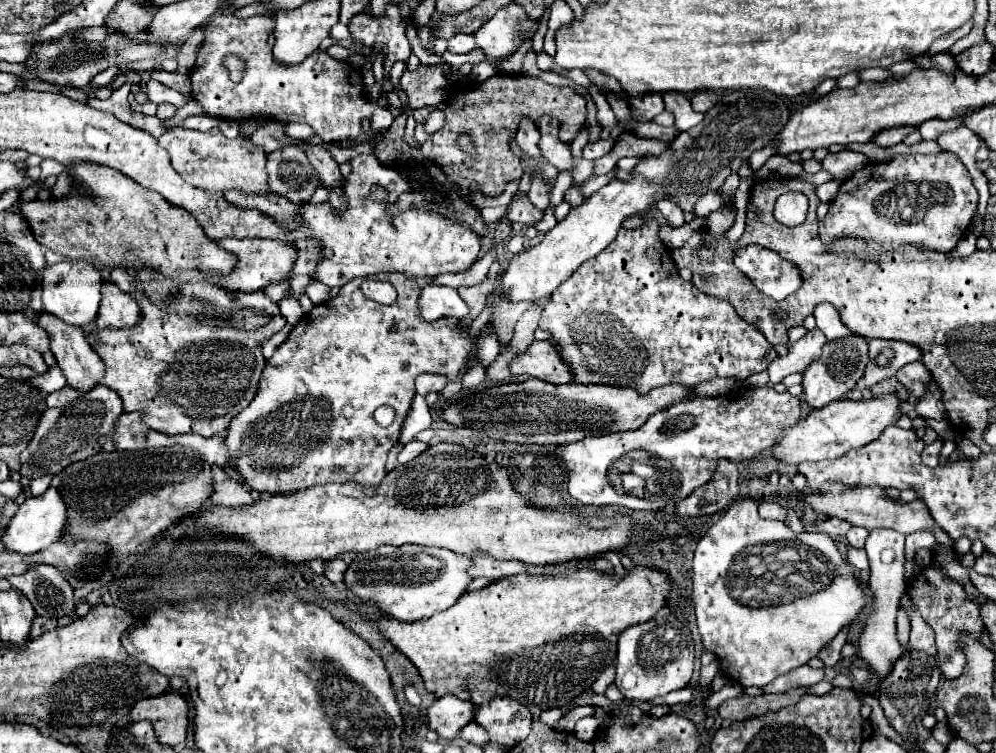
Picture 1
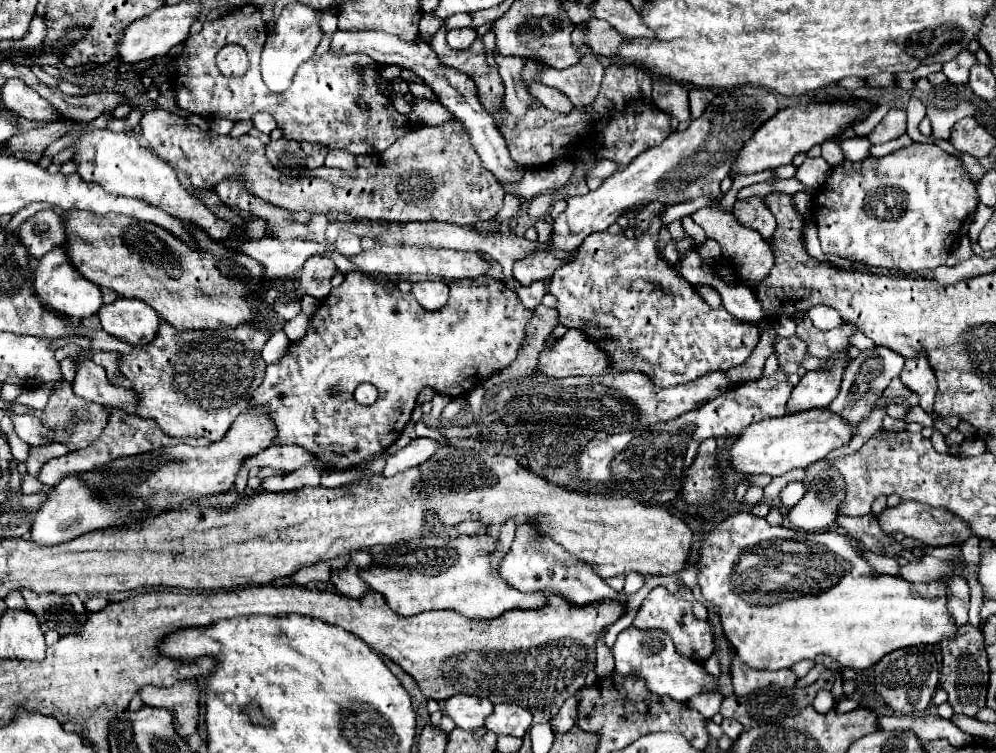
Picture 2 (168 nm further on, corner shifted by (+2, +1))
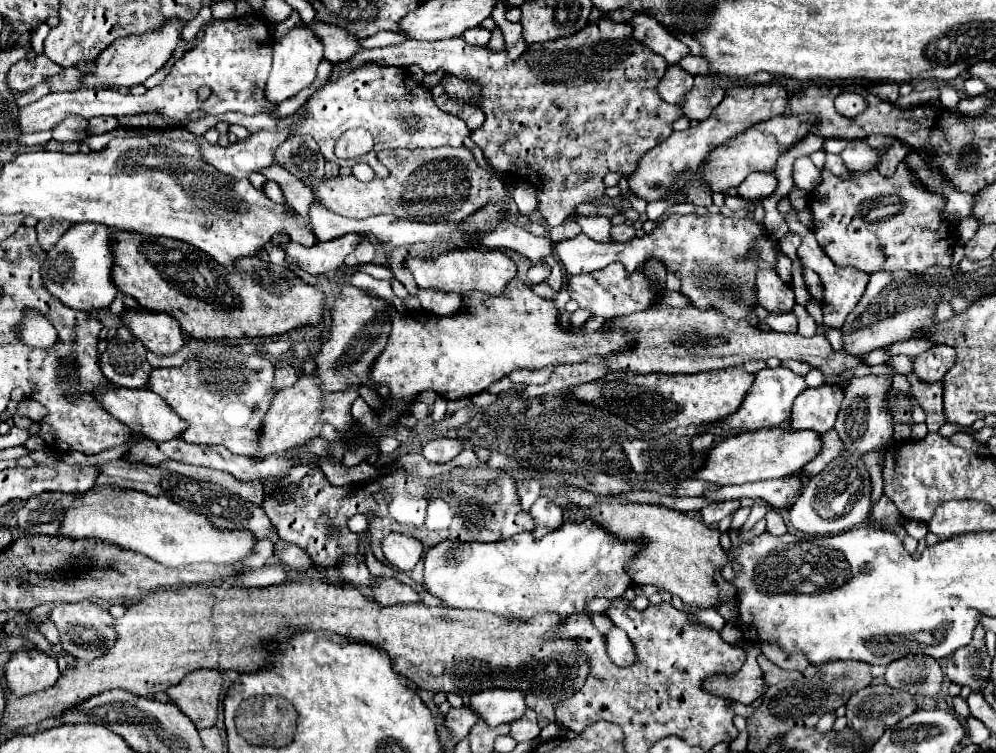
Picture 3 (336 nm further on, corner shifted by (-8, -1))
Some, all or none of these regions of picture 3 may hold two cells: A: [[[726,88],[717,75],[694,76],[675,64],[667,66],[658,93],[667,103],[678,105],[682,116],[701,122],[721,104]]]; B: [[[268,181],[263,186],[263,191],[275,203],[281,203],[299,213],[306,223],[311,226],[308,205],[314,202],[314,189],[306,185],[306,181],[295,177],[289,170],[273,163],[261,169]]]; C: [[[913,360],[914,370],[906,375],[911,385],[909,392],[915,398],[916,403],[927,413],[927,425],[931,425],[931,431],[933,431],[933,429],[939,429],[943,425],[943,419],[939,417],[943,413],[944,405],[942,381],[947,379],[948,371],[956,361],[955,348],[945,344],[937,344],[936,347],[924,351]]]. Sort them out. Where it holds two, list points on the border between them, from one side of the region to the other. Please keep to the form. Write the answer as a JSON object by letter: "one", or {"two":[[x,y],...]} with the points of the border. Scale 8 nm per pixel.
{"A":{"two":[[694,76],[691,88],[684,95],[683,100],[677,104]]},"B":{"two":[[268,180],[273,179],[278,184],[286,202],[294,210]]},"C":{"two":[[915,370],[926,381],[941,381]]}}

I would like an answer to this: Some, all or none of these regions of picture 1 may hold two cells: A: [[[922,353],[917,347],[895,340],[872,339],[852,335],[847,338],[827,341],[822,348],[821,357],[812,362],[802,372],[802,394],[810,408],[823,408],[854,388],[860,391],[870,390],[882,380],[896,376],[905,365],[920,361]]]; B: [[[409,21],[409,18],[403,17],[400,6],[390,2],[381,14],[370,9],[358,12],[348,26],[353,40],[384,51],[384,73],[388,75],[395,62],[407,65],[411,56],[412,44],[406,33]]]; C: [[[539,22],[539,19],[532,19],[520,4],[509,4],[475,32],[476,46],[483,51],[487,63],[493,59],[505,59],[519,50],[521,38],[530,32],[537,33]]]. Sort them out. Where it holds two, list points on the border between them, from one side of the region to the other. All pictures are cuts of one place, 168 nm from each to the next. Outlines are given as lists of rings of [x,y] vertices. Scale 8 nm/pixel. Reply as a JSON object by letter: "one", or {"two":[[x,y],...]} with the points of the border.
{"A":{"two":[[868,341],[864,371],[854,387]]},"B":"one","C":"one"}

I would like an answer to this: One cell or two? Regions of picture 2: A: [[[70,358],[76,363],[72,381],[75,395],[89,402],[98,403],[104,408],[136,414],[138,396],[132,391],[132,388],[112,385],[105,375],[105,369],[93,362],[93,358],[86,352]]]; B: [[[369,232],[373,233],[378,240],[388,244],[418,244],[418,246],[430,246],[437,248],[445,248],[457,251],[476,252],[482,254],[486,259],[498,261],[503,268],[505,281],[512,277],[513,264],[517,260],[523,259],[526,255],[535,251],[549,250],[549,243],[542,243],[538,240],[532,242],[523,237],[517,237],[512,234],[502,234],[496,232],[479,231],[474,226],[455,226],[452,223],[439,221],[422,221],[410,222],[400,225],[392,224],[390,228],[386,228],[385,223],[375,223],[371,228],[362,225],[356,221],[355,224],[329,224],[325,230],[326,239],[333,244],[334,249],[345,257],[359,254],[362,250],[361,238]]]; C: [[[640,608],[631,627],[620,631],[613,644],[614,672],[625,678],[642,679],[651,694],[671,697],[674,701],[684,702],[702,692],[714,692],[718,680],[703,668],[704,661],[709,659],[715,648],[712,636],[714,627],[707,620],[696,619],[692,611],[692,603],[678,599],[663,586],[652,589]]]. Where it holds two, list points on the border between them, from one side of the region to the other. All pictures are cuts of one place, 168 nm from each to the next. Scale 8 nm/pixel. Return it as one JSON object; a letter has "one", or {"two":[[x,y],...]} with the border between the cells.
{"A":"one","B":{"two":[[361,237],[356,233],[344,232],[335,241],[334,247]]},"C":{"two":[[633,623],[638,628],[662,629],[681,653],[702,665]]}}

